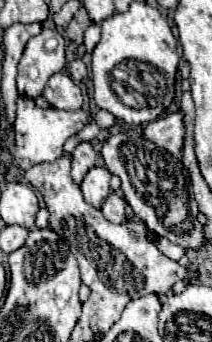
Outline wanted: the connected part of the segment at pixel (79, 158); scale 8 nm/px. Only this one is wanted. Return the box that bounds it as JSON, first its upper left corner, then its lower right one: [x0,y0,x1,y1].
[72,142,96,184]

